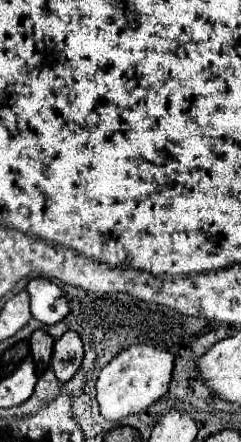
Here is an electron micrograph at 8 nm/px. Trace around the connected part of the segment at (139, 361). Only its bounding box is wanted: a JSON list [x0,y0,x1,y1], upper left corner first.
[97,344,173,422]

